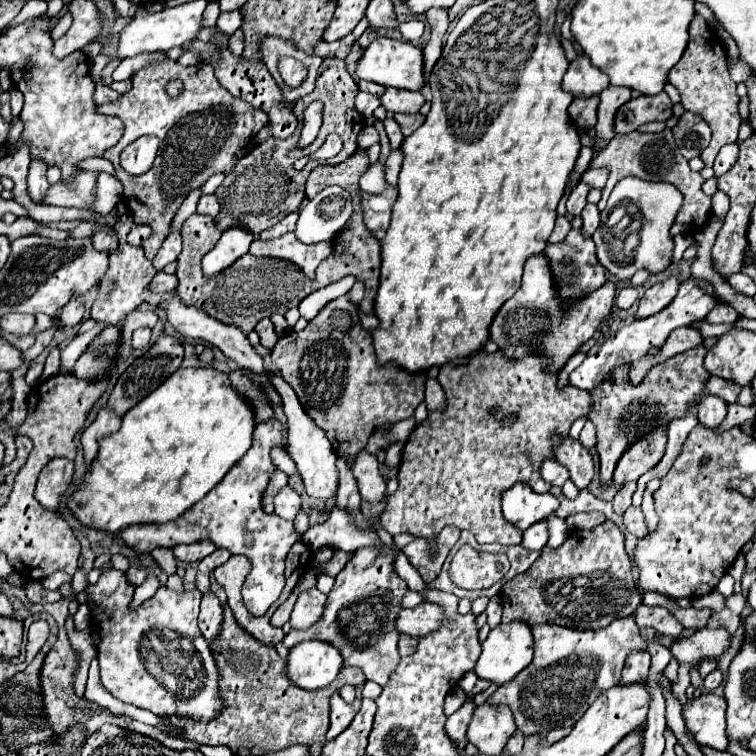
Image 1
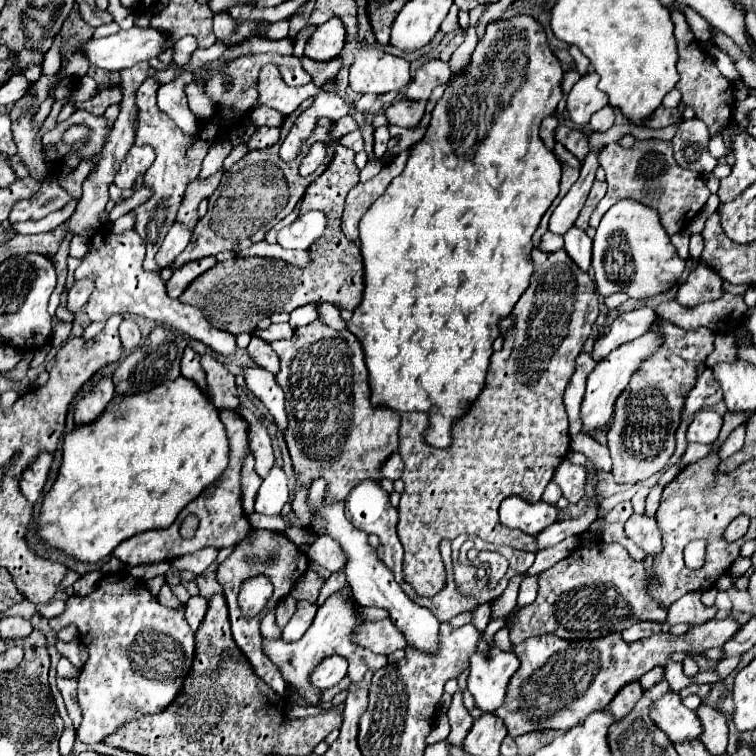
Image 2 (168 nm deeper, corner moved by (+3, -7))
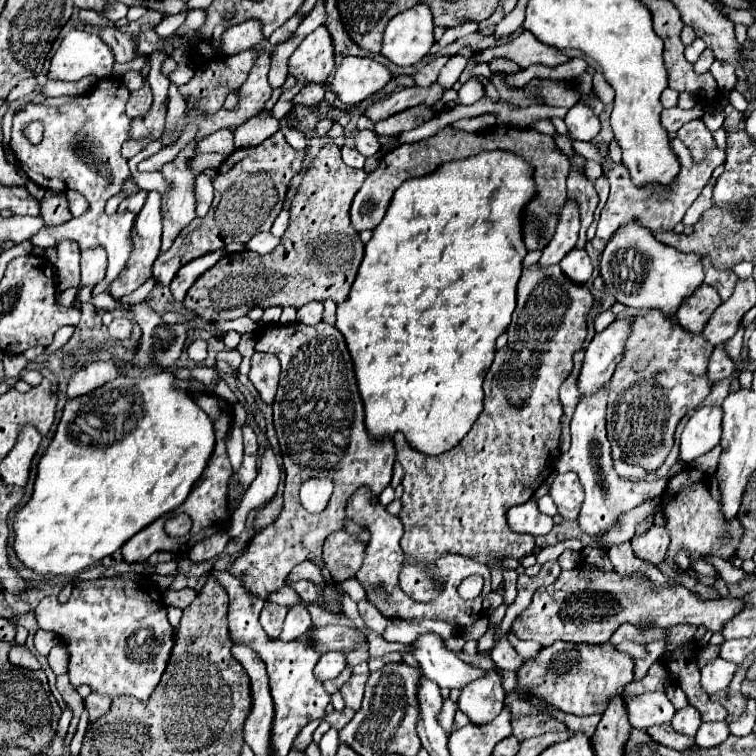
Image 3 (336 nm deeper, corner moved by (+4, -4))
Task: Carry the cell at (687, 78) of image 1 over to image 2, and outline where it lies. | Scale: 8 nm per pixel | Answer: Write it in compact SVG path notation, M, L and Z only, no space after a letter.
M674 10L670 12L672 16L672 22L674 22L674 36L678 40L678 62L676 62L676 68L678 68L678 74L680 74L680 80L676 84L676 88L680 90L682 94L682 104L684 106L692 106L694 112L696 112L696 118L704 120L708 124L708 130L710 134L718 134L722 132L728 124L730 124L730 118L732 118L732 108L734 108L734 96L732 96L732 82L726 80L720 70L714 66L712 58L706 56L698 44L696 44L696 38L694 34L690 32L688 28L688 22L684 18L682 12Z

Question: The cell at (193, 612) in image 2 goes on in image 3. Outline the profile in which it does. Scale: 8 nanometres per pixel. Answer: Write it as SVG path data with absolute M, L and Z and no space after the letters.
M189 587L187 589L181 589L181 591L165 591L163 593L165 603L175 605L175 607L181 607L181 609L187 609L193 603L195 597L197 597L197 593L193 589L189 589Z

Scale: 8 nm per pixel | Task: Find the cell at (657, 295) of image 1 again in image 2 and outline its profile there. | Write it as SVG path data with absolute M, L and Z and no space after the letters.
M648 306L620 314L620 316L612 322L610 332L602 334L602 336L594 342L594 350L592 350L590 356L594 358L594 362L604 360L612 350L616 350L616 348L620 348L622 344L628 344L630 340L646 334L646 332L650 330L650 324L652 324L654 318L656 318L656 314L654 314L654 310L648 308Z

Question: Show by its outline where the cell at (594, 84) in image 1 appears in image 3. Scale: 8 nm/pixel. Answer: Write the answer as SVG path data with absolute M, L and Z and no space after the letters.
M577 101L565 115L565 125L573 139L591 141L599 133L599 119L593 113L591 105L585 101Z

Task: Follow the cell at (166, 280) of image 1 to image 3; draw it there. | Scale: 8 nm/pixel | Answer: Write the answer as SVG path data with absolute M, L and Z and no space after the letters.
M219 249L219 251L213 251L211 255L203 255L201 259L195 259L193 263L185 263L185 267L181 267L181 271L175 275L175 279L171 283L171 293L173 293L175 301L183 301L185 293L195 283L195 279L201 273L205 273L207 269L211 269L223 255L225 255L225 249Z

